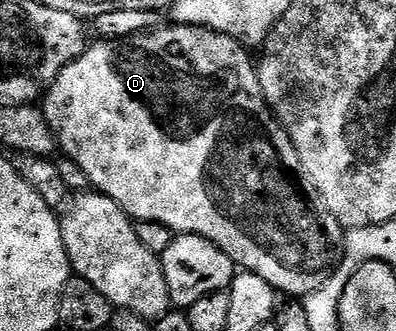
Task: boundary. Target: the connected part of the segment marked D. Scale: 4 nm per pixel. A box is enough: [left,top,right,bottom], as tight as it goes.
[40,25,346,297]

